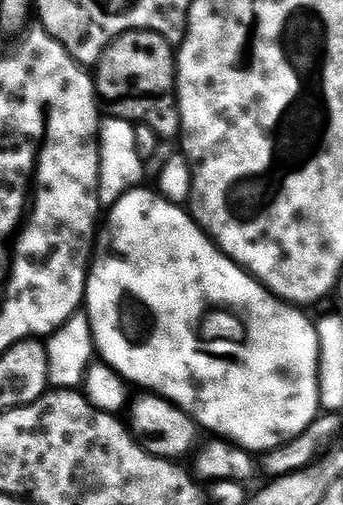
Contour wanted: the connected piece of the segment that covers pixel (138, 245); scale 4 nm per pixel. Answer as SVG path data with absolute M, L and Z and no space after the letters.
M139 186L128 191L124 196L118 198L115 205L109 207L106 212L106 219L102 224L102 231L98 236L98 243L94 249L94 259L90 265L90 271L88 273L88 285L84 291L84 304L86 305L86 315L88 316L90 323L92 324L93 342L95 344L95 351L98 353L99 359L106 362L116 373L119 373L121 377L129 385L141 384L141 389L151 390L155 395L164 396L167 400L172 401L173 404L177 404L180 409L187 412L193 420L196 421L197 425L201 429L209 428L209 433L215 434L217 437L231 440L233 444L237 444L240 448L246 448L253 454L263 454L265 452L271 452L273 448L282 446L286 441L294 439L298 434L302 434L305 430L315 422L316 417L321 415L322 409L320 407L319 400L319 336L316 333L317 325L314 320L307 316L303 307L289 304L287 300L282 300L276 296L275 293L269 292L259 280L256 279L252 273L246 271L240 265L235 264L226 253L224 253L220 245L196 223L195 219L181 205L172 204L168 200L165 200L163 196L157 194L155 191L152 192L146 188L148 186Z

